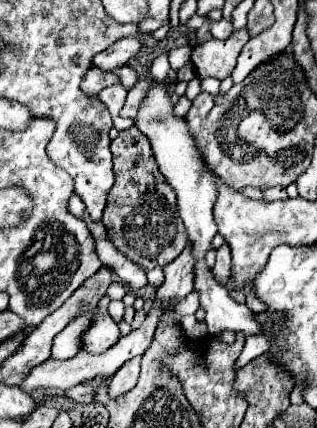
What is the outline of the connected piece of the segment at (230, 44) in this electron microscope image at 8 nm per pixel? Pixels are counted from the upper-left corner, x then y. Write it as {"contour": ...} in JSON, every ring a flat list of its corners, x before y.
{"contour":[[243,27,239,31,233,31,231,37,225,41,209,39,205,43,199,43,191,55,197,75,201,79,215,77,215,79,223,81,231,73,231,69,235,67,235,61,247,41,249,41,249,33]]}

